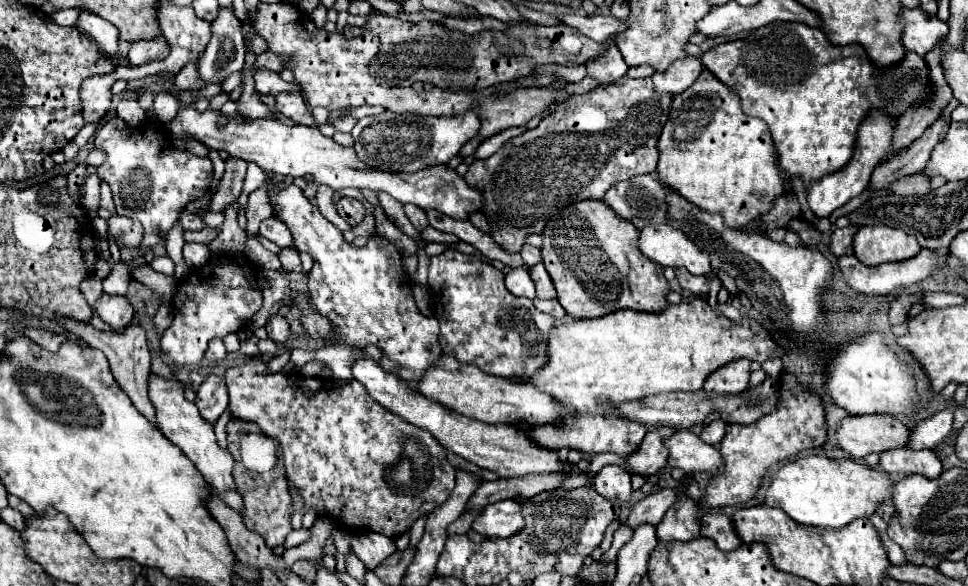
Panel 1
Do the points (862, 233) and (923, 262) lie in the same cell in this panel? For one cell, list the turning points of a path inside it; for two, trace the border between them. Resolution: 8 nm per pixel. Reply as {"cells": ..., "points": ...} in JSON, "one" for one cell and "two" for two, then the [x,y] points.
{"cells":"two","points":[[854,255],[859,262],[867,266],[878,266],[889,262],[910,260],[917,256],[922,249]]}

